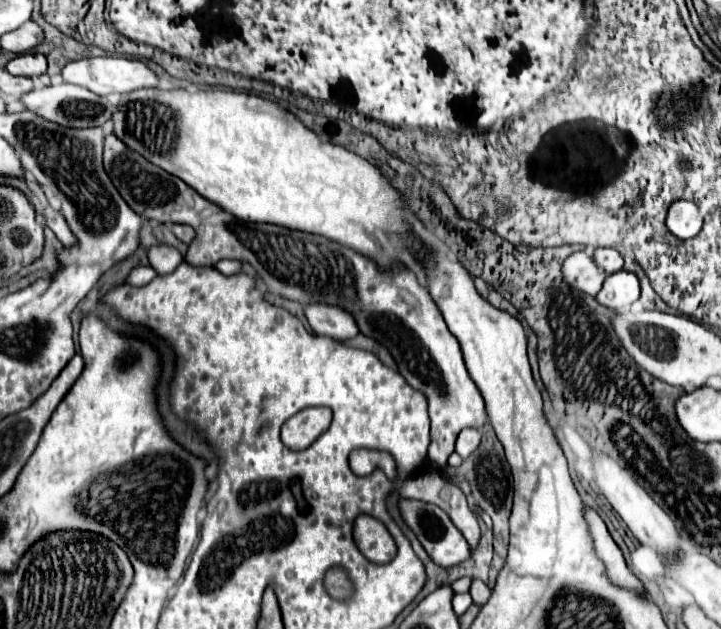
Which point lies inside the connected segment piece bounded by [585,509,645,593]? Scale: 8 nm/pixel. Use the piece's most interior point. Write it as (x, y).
(618, 573)

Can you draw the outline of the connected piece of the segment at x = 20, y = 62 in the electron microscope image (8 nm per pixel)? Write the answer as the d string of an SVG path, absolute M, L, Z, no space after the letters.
M23 53L23 55L17 55L13 61L9 61L7 71L13 75L37 77L47 71L47 59L41 53Z

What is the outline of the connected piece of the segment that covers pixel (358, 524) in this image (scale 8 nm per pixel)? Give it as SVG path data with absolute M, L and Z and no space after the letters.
M359 515L355 519L353 539L359 551L373 563L389 563L395 557L397 547L387 527L369 515Z

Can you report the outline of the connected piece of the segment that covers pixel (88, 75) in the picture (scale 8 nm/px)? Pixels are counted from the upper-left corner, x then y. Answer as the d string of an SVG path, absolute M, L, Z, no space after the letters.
M107 55L107 57L89 57L89 59L69 63L63 69L63 77L65 77L67 83L89 87L89 91L93 91L97 95L131 93L131 91L141 89L141 87L157 87L159 85L159 77L143 61L127 59L127 57L111 57L111 55Z

